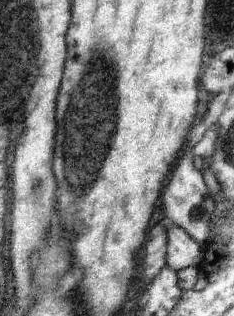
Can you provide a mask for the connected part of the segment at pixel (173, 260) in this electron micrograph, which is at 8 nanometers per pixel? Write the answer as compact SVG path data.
M167 220L166 237L168 237L166 265L172 271L180 271L186 267L199 268L200 245L178 225Z

